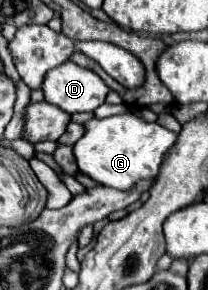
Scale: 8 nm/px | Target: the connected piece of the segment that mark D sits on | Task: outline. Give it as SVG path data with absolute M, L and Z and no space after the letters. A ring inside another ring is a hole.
M71 61L51 69L45 75L41 89L45 93L45 101L57 105L65 113L95 111L105 103L109 93L109 87L97 73L77 67Z

